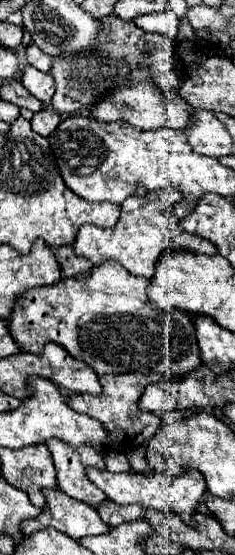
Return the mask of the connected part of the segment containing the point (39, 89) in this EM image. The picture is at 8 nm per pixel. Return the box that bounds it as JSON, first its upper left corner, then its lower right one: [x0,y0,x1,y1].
[21,66,55,104]

